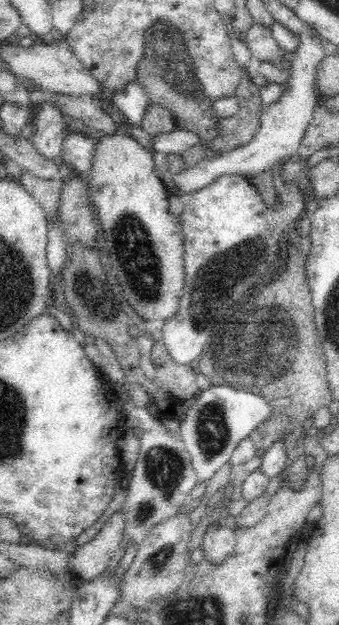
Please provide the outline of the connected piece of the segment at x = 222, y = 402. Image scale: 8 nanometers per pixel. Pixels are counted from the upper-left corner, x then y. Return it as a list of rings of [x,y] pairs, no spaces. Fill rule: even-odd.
[[[212,384],[201,391],[201,397],[188,409],[188,415],[180,420],[180,435],[186,450],[190,452],[197,483],[208,483],[216,471],[229,461],[234,448],[241,439],[268,417],[268,402],[254,393],[238,391],[232,387]]]

